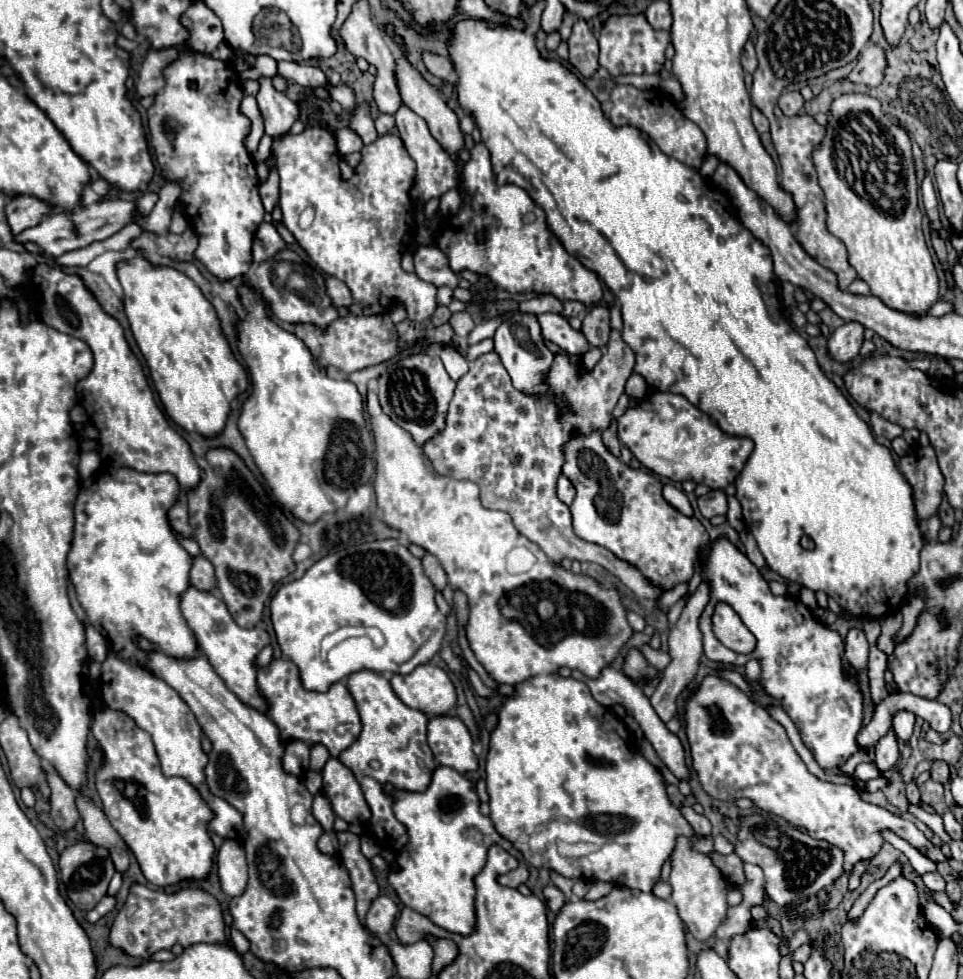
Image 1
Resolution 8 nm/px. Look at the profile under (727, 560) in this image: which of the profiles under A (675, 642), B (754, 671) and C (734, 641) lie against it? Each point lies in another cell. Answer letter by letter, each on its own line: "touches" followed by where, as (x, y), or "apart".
A: touches (700, 617)
B: touches (760, 665)
C: touches (740, 621)

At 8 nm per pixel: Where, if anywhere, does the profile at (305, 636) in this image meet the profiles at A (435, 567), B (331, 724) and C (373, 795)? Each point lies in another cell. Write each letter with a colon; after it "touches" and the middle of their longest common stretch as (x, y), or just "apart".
A: touches (427, 575)
B: touches (301, 681)
C: touches (367, 669)

